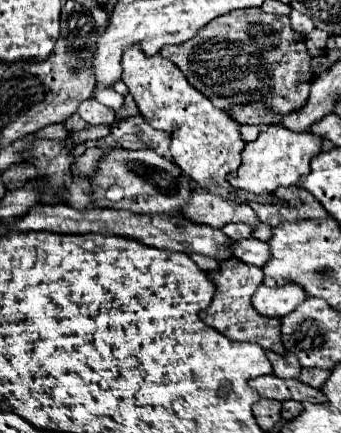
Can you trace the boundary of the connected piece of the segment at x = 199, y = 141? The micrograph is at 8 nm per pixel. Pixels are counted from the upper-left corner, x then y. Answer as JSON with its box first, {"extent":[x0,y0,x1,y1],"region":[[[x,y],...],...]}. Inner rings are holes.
{"extent":[123,47,281,203],"region":[[[131,47],[123,53],[123,83],[129,87],[141,115],[155,129],[171,133],[171,153],[173,161],[187,173],[195,183],[213,195],[221,195],[233,203],[281,203],[275,193],[269,195],[249,195],[249,191],[239,191],[229,185],[229,175],[241,165],[241,147],[245,141],[241,137],[241,125],[225,115],[225,111],[213,107],[213,103],[191,87],[185,75],[159,53],[153,57],[143,55],[139,47]]]}

